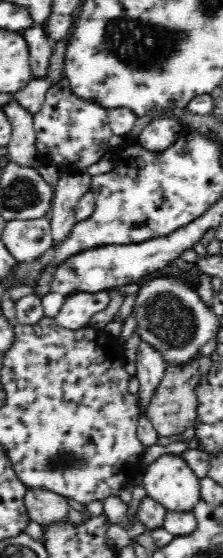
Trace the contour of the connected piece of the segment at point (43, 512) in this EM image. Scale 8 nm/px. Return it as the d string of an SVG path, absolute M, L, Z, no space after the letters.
M28 489L25 506L31 520L40 524L43 531L52 524L66 524L70 518L68 500L45 489Z

